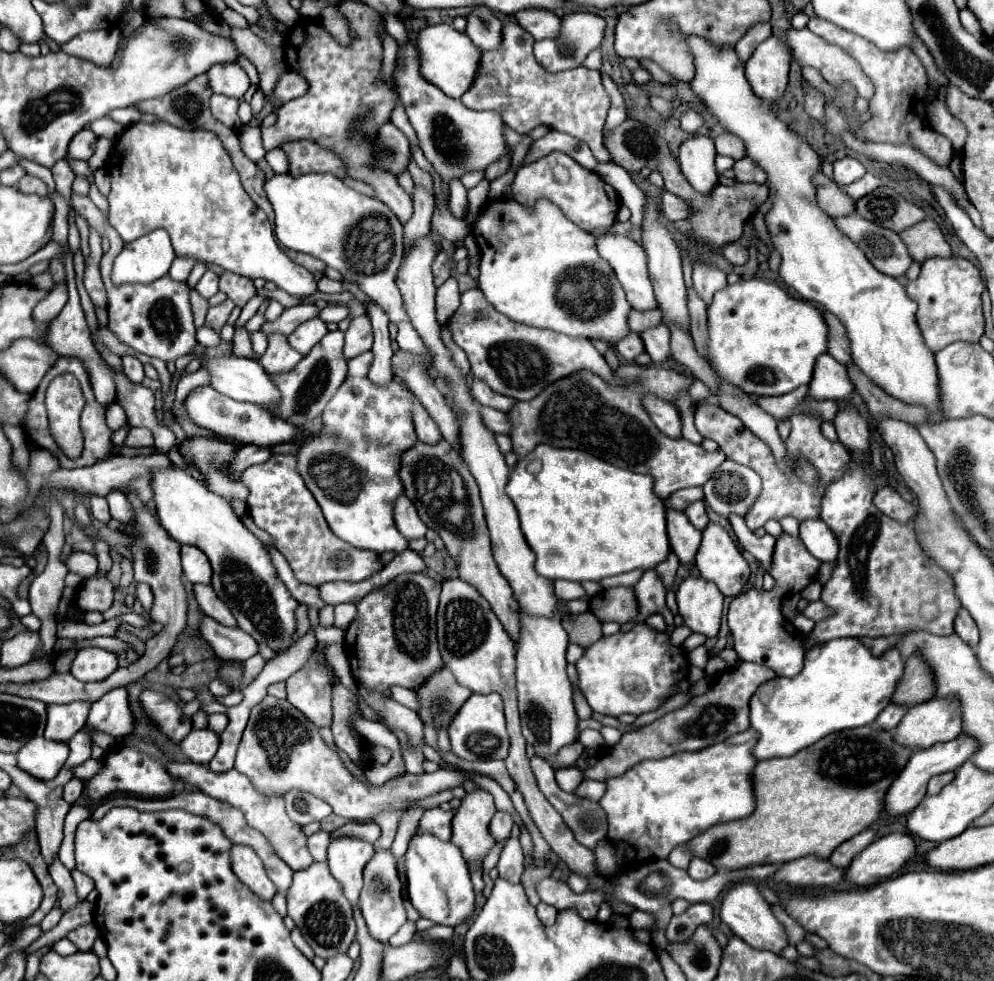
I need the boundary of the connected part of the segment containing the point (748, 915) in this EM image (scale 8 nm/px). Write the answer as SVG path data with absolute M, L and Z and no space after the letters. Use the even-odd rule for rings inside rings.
M750 881L736 883L722 897L722 905L720 905L718 915L720 915L722 923L726 923L736 937L740 937L742 941L746 941L754 949L766 949L772 953L780 953L788 945L788 939L784 939L784 927L780 927L780 921L774 919L770 905L762 899L756 885Z

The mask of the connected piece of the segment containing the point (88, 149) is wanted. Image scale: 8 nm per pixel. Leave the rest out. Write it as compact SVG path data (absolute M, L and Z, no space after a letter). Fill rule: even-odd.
M82 129L76 137L72 137L70 147L68 147L68 155L72 159L88 161L94 153L94 145L96 145L96 135L90 129Z

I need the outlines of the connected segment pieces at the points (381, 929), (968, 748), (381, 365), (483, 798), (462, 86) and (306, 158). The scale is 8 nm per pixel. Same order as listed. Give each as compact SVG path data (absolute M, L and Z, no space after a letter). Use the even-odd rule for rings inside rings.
M378 851L368 867L364 869L364 887L360 893L360 911L364 915L364 921L370 929L370 935L380 941L388 943L388 939L406 923L406 909L402 907L402 885L398 881L394 857L390 851Z
M962 733L960 737L952 739L952 741L946 741L946 743L936 743L928 749L920 749L912 755L912 759L908 761L908 765L904 767L902 775L896 777L896 781L892 783L892 787L888 789L888 795L886 795L886 801L884 801L884 811L886 815L892 815L892 817L900 817L900 815L906 815L910 813L926 795L926 785L928 781L934 777L934 775L940 775L940 773L946 773L946 771L954 771L958 769L964 761L968 761L974 753L978 751L978 743L976 739L972 739L968 733Z
M370 303L368 309L368 317L372 321L372 329L374 329L374 345L372 345L372 353L374 353L374 363L370 367L368 379L376 385L388 385L392 383L392 347L390 347L390 337L388 337L388 317L384 315L384 311L380 309L378 303Z
M476 789L466 793L460 809L452 819L452 843L462 849L462 855L470 869L482 867L484 857L496 845L490 835L490 821L496 813L494 799L488 791Z
M432 25L420 31L418 35L418 51L420 51L420 73L430 79L438 89L448 93L448 97L460 99L474 83L482 51L468 39L466 33L456 31L452 25Z
M292 141L284 143L282 149L290 157L290 175L302 175L312 171L326 171L338 177L346 177L342 159L324 147L318 147L312 141Z

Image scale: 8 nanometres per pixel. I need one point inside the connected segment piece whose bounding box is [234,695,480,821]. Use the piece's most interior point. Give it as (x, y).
(280, 749)

